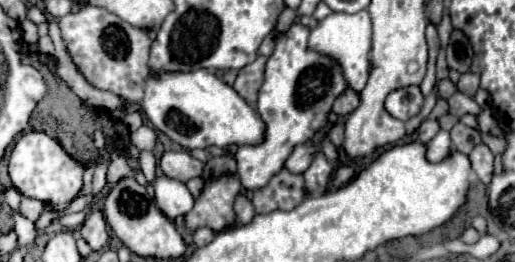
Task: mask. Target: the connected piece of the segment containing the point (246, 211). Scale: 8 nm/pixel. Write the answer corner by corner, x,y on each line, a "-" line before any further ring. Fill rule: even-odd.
239,194
239,196
237,196
237,200
235,200
235,214
237,214
237,218
239,218
243,224
253,220
253,216
255,216
253,204
251,204
251,200
249,200
245,194

